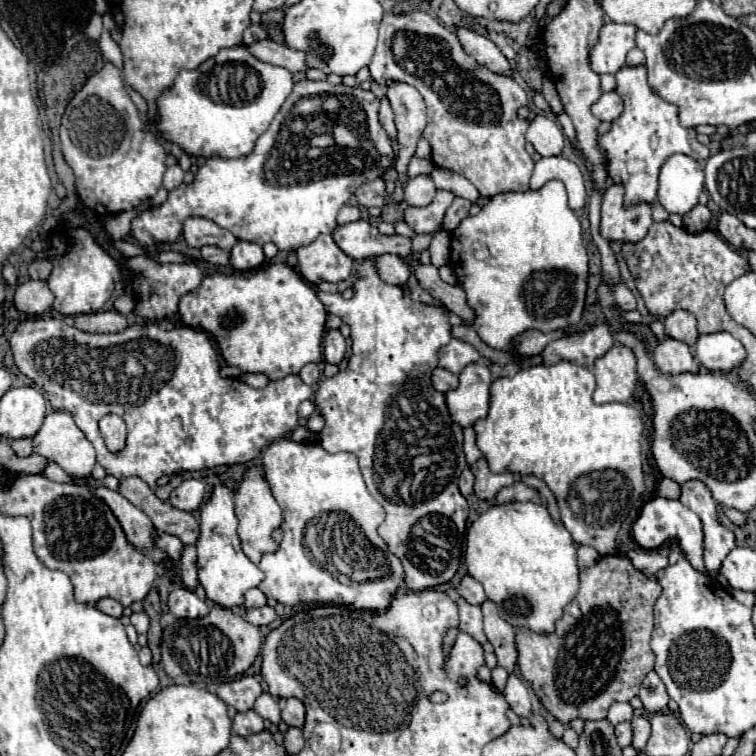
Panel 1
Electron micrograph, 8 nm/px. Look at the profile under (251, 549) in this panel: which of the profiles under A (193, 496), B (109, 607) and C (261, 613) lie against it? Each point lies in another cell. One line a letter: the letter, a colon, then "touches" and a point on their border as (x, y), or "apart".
A: apart
B: apart
C: apart

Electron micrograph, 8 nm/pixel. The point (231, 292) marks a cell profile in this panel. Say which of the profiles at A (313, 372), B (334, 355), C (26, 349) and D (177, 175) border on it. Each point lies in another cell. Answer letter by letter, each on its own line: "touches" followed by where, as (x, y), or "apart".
A: touches (308, 363)
B: touches (322, 346)
C: touches (208, 336)
D: apart

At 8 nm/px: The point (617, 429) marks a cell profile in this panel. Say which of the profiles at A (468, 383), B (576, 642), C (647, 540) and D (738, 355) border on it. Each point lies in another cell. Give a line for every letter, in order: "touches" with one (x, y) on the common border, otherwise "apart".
A: touches (488, 405)
B: touches (610, 554)
C: touches (637, 515)
D: apart

